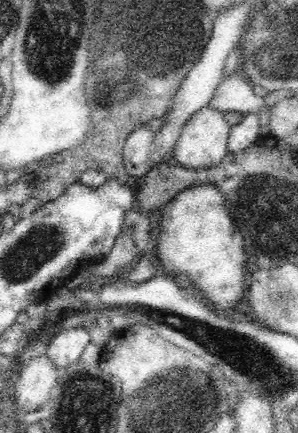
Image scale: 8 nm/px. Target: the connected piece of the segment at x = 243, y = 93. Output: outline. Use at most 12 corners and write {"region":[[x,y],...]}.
{"region":[[223,77],[209,108],[253,114],[266,109],[244,77]]}

